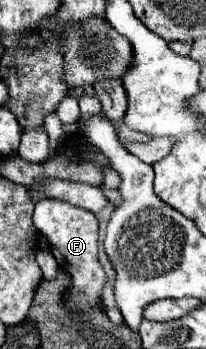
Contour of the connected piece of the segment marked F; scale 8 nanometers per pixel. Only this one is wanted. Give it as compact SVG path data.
M39 201L33 213L35 227L47 237L51 245L51 253L55 255L59 267L71 277L71 285L65 293L65 305L71 311L85 311L85 309L101 309L103 305L103 287L107 275L99 263L99 221L97 217L81 207L63 203L63 201Z

